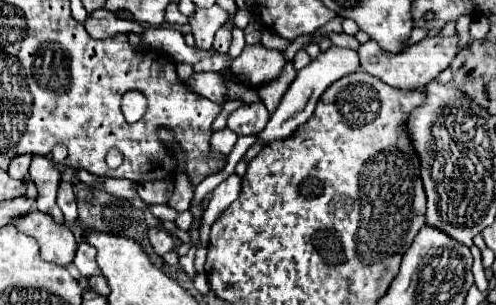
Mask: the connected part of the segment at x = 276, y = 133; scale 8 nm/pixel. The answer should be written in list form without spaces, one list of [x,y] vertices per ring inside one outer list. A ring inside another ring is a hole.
[[[330,46],[328,50],[320,52],[316,60],[312,60],[306,68],[302,68],[294,82],[290,84],[290,88],[286,90],[286,94],[280,100],[280,106],[276,108],[276,112],[272,114],[270,122],[266,124],[266,128],[258,134],[258,142],[262,144],[272,144],[276,140],[284,140],[290,134],[294,134],[302,124],[306,124],[310,120],[310,116],[314,114],[316,102],[322,96],[322,92],[336,80],[340,80],[342,76],[348,76],[352,72],[360,70],[360,62],[358,62],[358,54],[356,50],[350,48],[338,48],[338,46]]]

